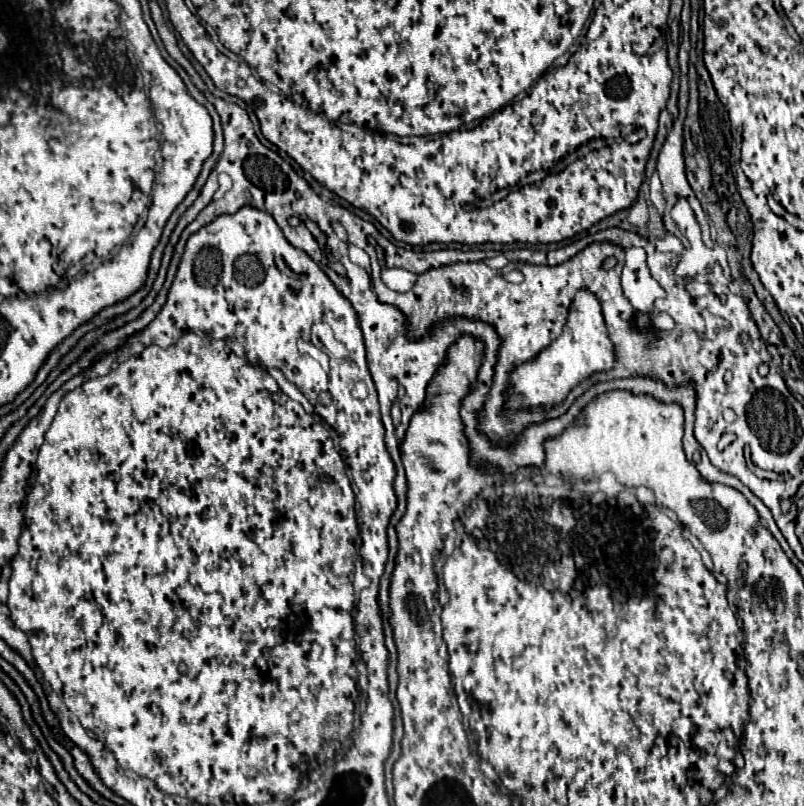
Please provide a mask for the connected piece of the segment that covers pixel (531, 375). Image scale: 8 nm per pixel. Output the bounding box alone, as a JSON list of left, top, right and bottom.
[506,288,616,410]

